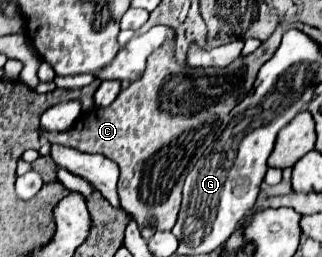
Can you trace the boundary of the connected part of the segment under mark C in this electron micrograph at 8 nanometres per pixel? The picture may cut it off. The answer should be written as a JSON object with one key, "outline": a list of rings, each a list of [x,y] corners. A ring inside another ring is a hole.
{"outline":[[[279,27],[255,53],[233,61],[225,69],[191,69],[175,61],[175,42],[161,45],[147,59],[143,77],[123,89],[107,109],[97,107],[91,113],[83,113],[73,127],[63,133],[39,129],[39,137],[83,153],[99,153],[115,161],[121,169],[117,183],[121,207],[137,221],[143,239],[149,241],[155,231],[173,229],[187,173],[215,141],[223,117],[235,103],[251,93],[261,65],[271,59],[283,33],[285,27]]]}

